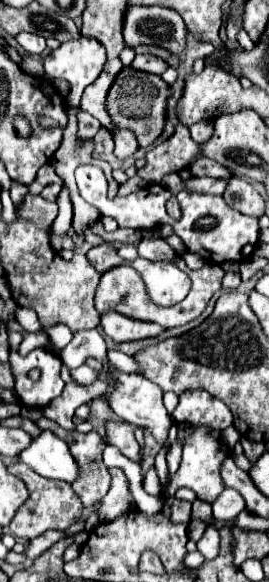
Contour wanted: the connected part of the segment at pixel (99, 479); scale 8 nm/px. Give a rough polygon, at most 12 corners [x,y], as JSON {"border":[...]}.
{"border":[[46,417],[78,462],[72,488],[86,508],[110,490],[98,432],[70,432]]}

